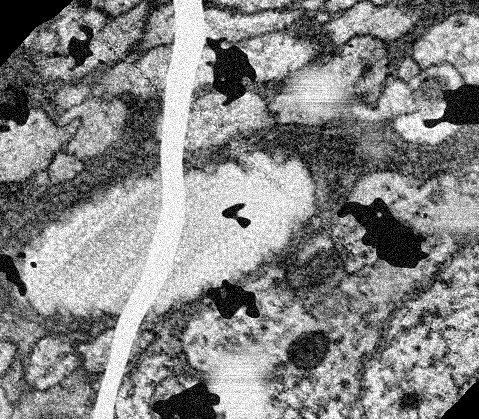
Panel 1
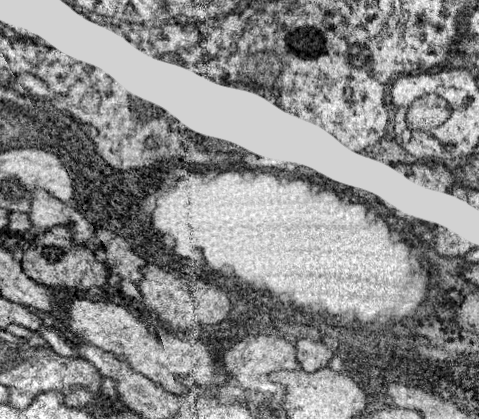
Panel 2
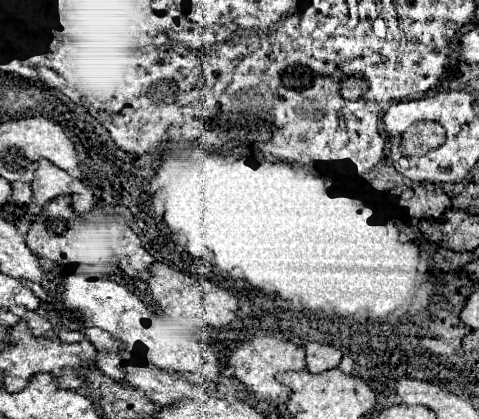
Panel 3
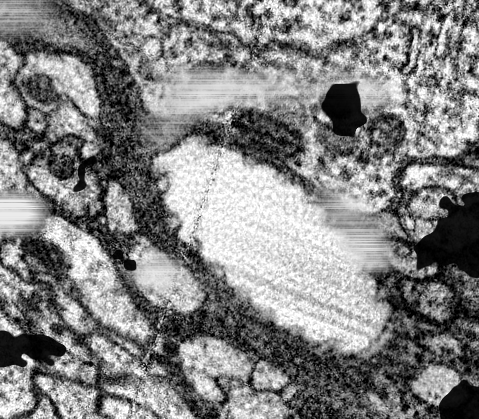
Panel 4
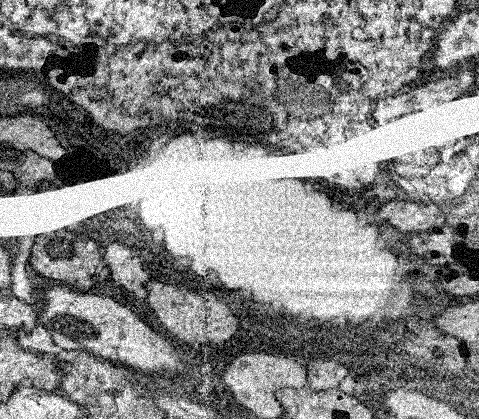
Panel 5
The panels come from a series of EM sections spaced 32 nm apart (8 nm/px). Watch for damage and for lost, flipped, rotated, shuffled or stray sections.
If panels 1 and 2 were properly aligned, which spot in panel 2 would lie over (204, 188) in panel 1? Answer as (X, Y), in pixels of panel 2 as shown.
(244, 258)

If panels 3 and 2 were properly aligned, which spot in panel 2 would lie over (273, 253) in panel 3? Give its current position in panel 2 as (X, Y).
(264, 253)

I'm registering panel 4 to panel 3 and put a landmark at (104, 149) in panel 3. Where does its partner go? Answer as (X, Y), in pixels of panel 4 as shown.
(131, 108)

